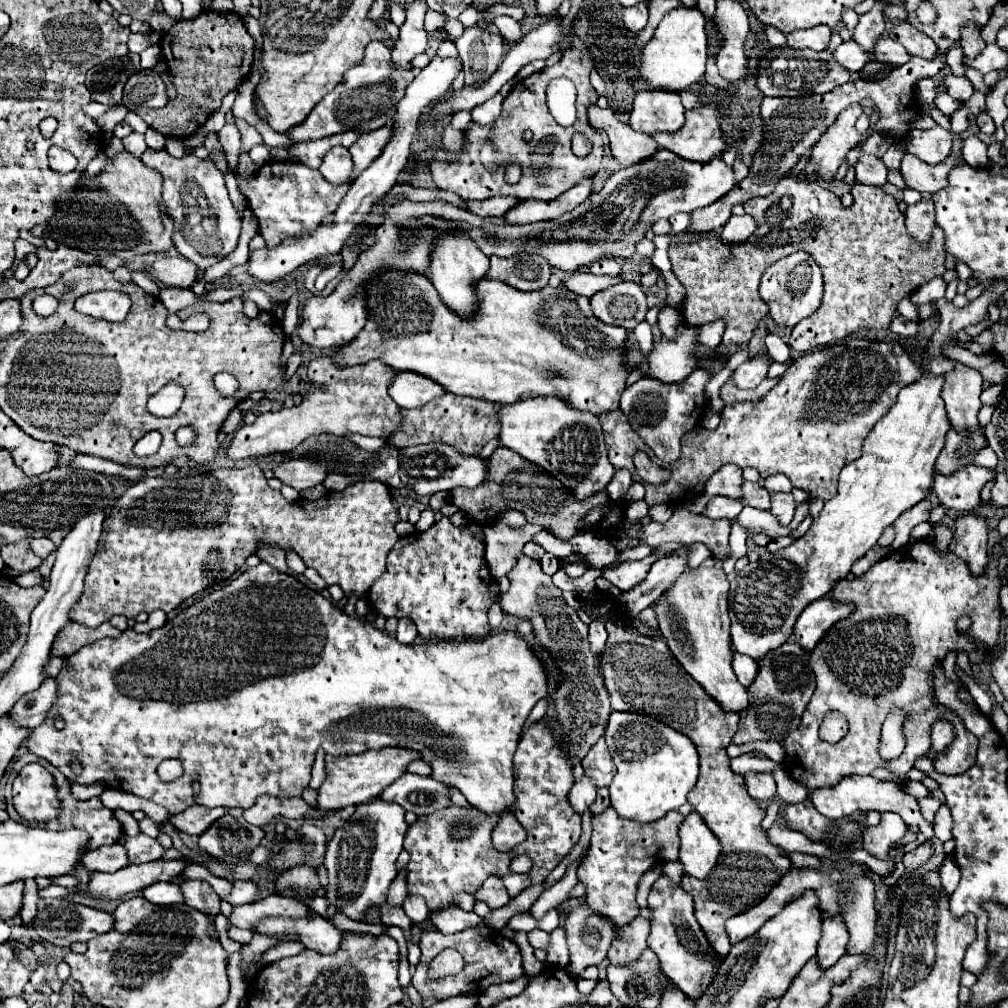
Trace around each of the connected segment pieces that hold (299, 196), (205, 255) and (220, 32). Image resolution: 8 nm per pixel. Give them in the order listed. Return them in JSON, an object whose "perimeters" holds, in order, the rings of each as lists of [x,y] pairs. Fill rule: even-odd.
{"perimeters":[[[[264,164],[254,178],[238,180],[242,194],[248,200],[248,208],[254,212],[260,224],[260,234],[266,240],[266,248],[276,248],[284,238],[294,238],[316,230],[328,214],[336,210],[346,194],[346,186],[330,186],[326,178],[304,164]]],[[[148,148],[142,154],[142,162],[158,170],[164,178],[164,204],[166,212],[174,218],[172,242],[180,254],[196,262],[200,270],[206,270],[236,248],[242,220],[228,198],[224,176],[212,160],[202,160],[192,154],[174,158],[164,148]]],[[[202,12],[192,20],[176,22],[160,42],[164,60],[170,68],[170,82],[176,86],[178,96],[158,110],[138,112],[142,120],[166,136],[186,138],[192,134],[192,122],[206,122],[214,114],[222,98],[236,88],[254,62],[254,38],[248,34],[244,20],[236,12]],[[172,122],[182,122],[180,128],[174,128]]]]}

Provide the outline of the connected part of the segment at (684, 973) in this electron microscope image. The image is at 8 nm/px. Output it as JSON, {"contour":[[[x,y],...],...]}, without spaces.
{"contour":[[[662,874],[650,890],[648,908],[652,910],[648,948],[654,950],[654,954],[660,958],[664,974],[668,974],[672,982],[676,982],[676,988],[680,988],[690,998],[700,998],[700,994],[708,990],[712,978],[716,976],[716,970],[720,970],[722,958],[712,952],[704,930],[694,918],[692,898],[680,886],[674,886],[666,874]]]}

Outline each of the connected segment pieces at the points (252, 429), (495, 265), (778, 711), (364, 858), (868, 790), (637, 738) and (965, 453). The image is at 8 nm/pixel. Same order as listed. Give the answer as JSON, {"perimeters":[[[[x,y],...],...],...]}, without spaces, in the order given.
{"perimeters":[[[[332,356],[314,358],[308,364],[308,396],[294,408],[264,412],[256,418],[254,424],[244,424],[232,434],[228,456],[232,460],[238,460],[274,452],[290,452],[308,436],[322,432],[332,432],[338,436],[378,436],[398,448],[446,442],[458,448],[462,454],[478,454],[486,442],[498,436],[498,404],[458,394],[444,394],[440,398],[434,398],[426,406],[414,410],[398,408],[396,402],[392,402],[392,396],[388,394],[388,382],[392,382],[394,374],[396,370],[388,370],[388,366],[382,366],[382,362],[376,360],[364,362],[364,366],[338,368],[332,362]]],[[[520,254],[512,258],[490,256],[490,270],[486,276],[488,280],[504,282],[522,292],[532,292],[532,290],[544,288],[548,284],[550,274],[552,274],[552,268],[542,256]]],[[[786,642],[778,650],[772,650],[764,658],[760,658],[758,674],[754,682],[748,686],[750,704],[748,710],[740,712],[740,726],[732,740],[734,744],[746,744],[752,740],[780,742],[798,728],[802,712],[816,688],[816,680],[810,670],[808,658],[810,658],[808,650],[804,650],[796,642]]],[[[382,798],[366,804],[356,804],[356,812],[342,824],[340,832],[334,832],[332,840],[328,842],[324,866],[328,868],[326,898],[330,900],[330,904],[334,904],[352,920],[358,920],[372,904],[380,904],[382,922],[386,926],[398,926],[406,934],[406,930],[412,926],[410,918],[400,906],[386,904],[388,886],[396,876],[394,864],[398,854],[402,852],[404,836],[408,830],[404,814],[406,810],[402,806],[396,806],[396,802],[384,802]]],[[[846,776],[836,786],[816,790],[810,798],[812,798],[812,804],[820,810],[820,814],[824,814],[828,818],[834,818],[834,820],[846,820],[846,818],[854,816],[856,812],[868,812],[868,810],[898,812],[908,826],[918,826],[927,840],[934,836],[932,827],[920,812],[918,800],[914,796],[906,794],[902,788],[896,786],[896,782],[890,782],[890,780],[878,780],[878,778],[872,778],[872,776]]],[[[612,712],[606,728],[606,744],[618,768],[610,784],[610,800],[620,818],[640,824],[656,822],[688,800],[686,796],[698,778],[698,754],[696,746],[684,734],[646,714]]],[[[954,428],[946,436],[944,450],[940,452],[934,472],[950,474],[952,470],[972,464],[976,452],[984,446],[984,430],[978,432],[956,432]]]]}

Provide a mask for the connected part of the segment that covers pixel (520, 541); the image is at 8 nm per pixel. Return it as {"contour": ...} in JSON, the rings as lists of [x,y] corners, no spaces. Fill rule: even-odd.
{"contour":[[[506,524],[484,526],[486,536],[486,562],[494,578],[502,578],[512,570],[516,554],[520,548],[532,540],[532,536],[542,530],[538,524],[526,524],[522,530],[512,530]]]}

